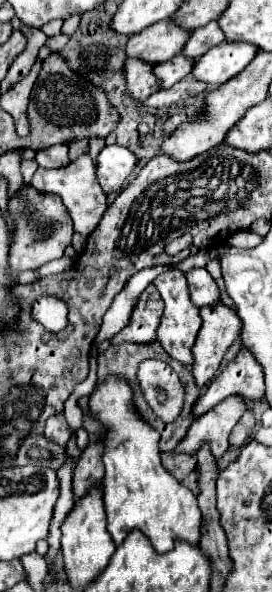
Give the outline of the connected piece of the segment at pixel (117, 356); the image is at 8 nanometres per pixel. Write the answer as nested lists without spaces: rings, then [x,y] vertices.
[[[124,342],[120,346],[110,346],[104,354],[98,356],[98,382],[102,384],[106,380],[106,374],[116,374],[132,386],[132,392],[136,394],[136,370],[140,360],[148,358],[168,358],[166,350],[160,346],[160,342],[150,342],[150,344],[130,344]]]

